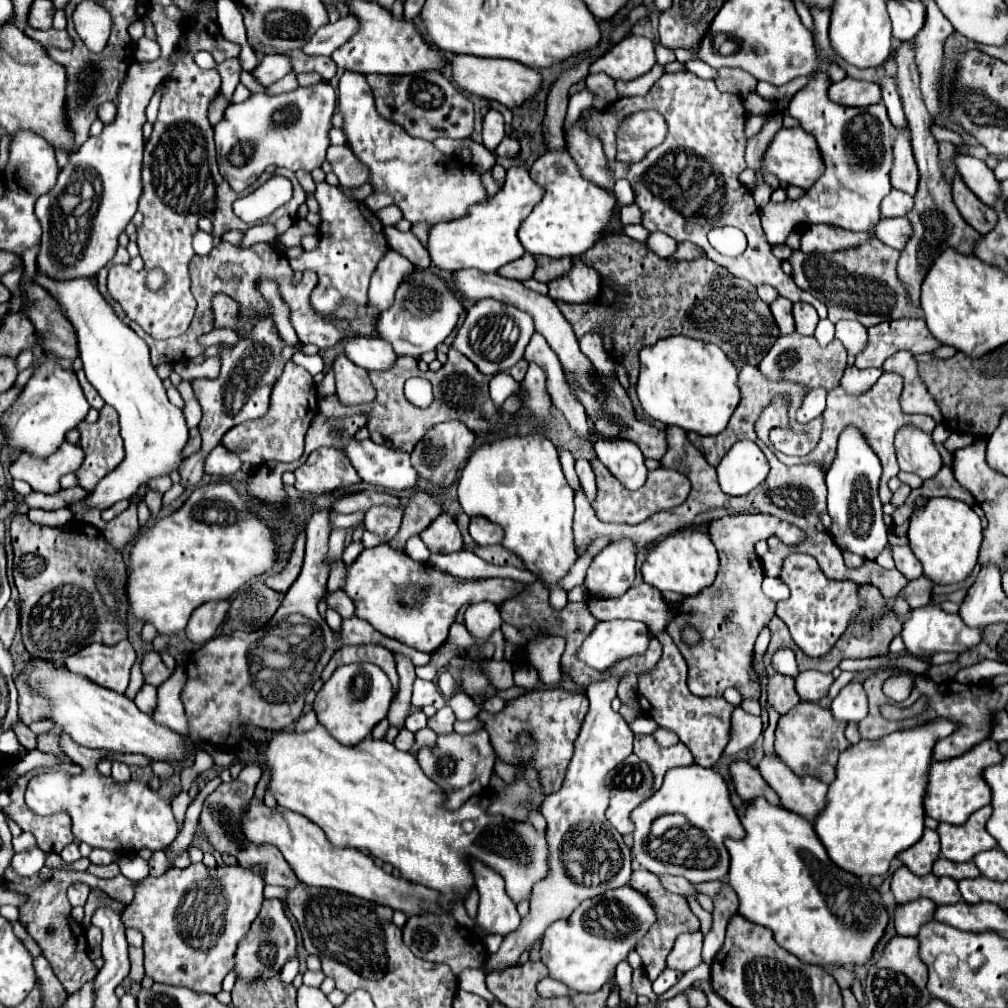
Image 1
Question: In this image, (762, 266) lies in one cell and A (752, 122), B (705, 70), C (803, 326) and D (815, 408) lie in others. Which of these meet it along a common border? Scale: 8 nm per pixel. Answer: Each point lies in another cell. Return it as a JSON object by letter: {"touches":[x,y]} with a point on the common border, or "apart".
{"A":{"touches":[743,127]},"B":{"touches":[699,76]},"C":{"touches":[809,304]},"D":"apart"}

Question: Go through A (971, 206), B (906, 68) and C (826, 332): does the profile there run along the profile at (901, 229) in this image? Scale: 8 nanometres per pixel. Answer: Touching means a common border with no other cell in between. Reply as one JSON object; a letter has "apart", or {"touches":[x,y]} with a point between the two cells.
{"A":"apart","B":{"touches":[910,234]},"C":"apart"}

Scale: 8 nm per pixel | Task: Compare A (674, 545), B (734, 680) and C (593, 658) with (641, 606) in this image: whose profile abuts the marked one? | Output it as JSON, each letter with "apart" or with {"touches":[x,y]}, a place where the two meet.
{"A":{"touches":[653,585]},"B":{"touches":[670,616]},"C":{"touches":[630,619]}}

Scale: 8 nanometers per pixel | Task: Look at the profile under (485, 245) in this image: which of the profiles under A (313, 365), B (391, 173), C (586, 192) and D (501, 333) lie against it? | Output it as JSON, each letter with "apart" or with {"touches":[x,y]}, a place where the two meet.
{"A":"apart","B":{"touches":[462,216]},"C":{"touches":[531,211]},"D":"apart"}

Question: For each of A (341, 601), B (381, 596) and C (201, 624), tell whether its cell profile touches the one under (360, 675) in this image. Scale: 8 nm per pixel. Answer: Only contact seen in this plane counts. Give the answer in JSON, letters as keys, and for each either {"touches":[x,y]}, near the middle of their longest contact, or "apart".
{"A":"apart","B":"apart","C":"apart"}

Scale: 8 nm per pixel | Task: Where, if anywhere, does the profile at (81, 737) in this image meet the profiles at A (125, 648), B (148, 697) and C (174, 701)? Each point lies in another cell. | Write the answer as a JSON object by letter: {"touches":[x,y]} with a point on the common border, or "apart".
{"A":{"touches":[92,680]},"B":{"touches":[140,708]},"C":{"touches":[166,726]}}

